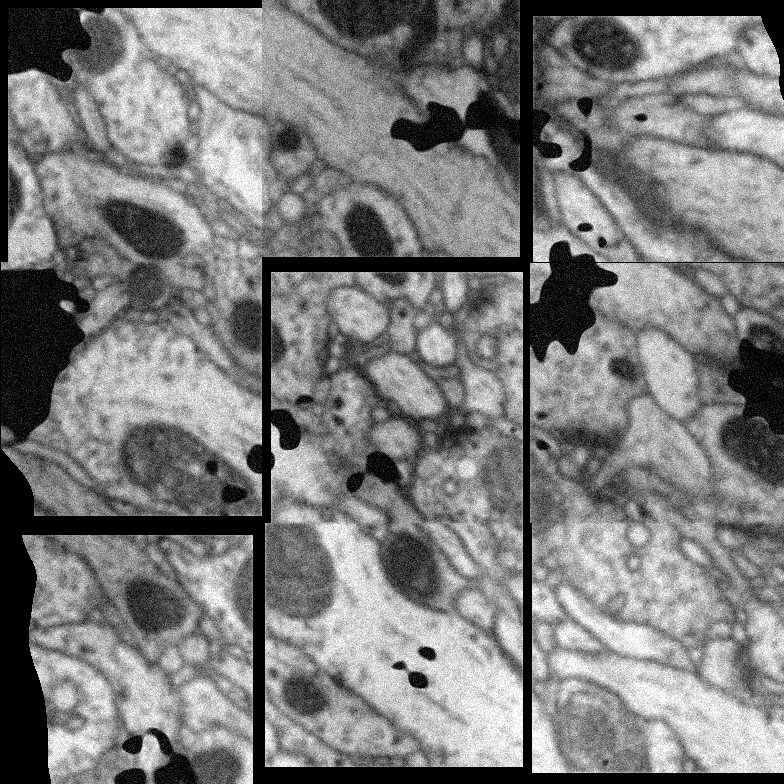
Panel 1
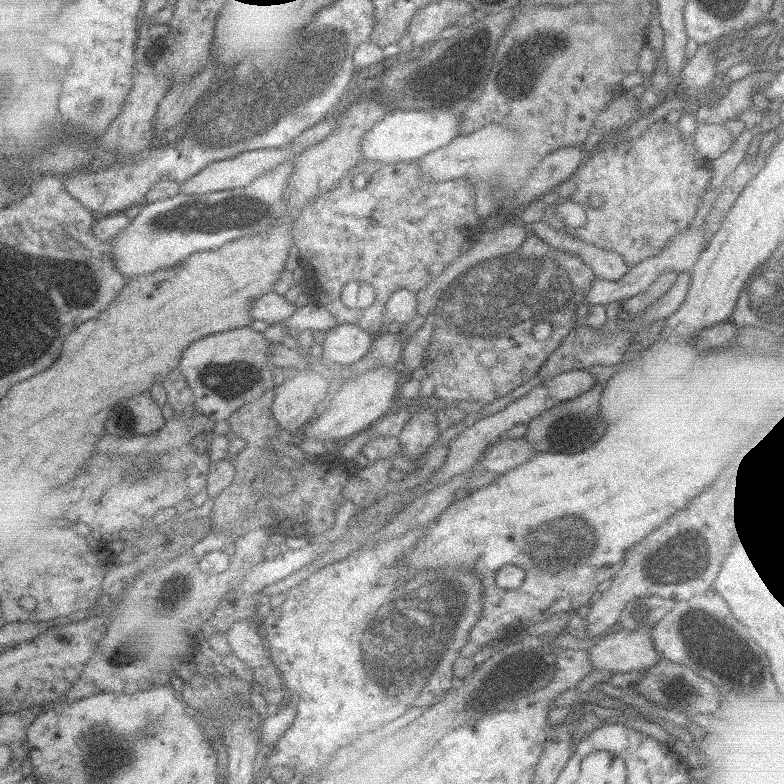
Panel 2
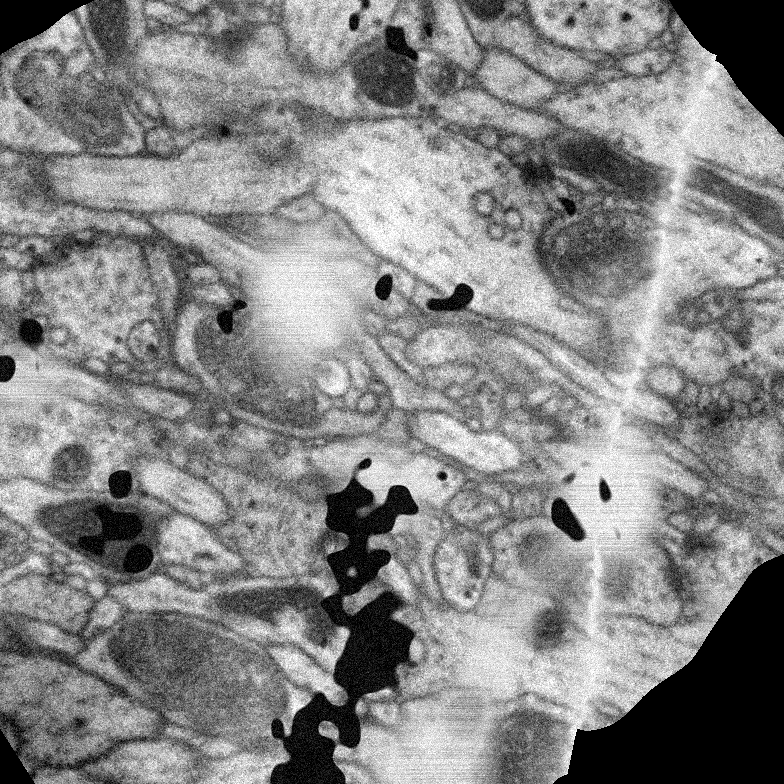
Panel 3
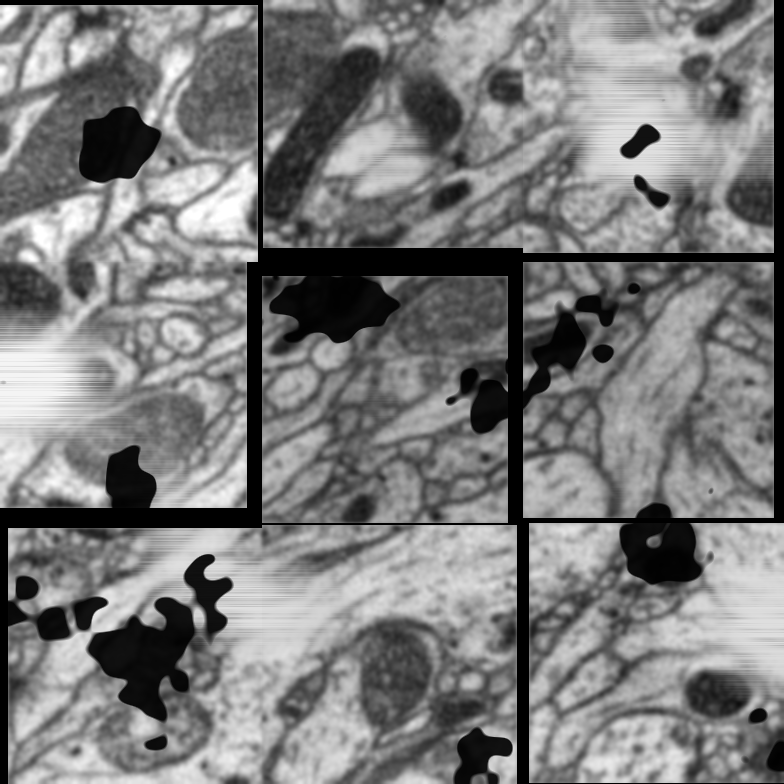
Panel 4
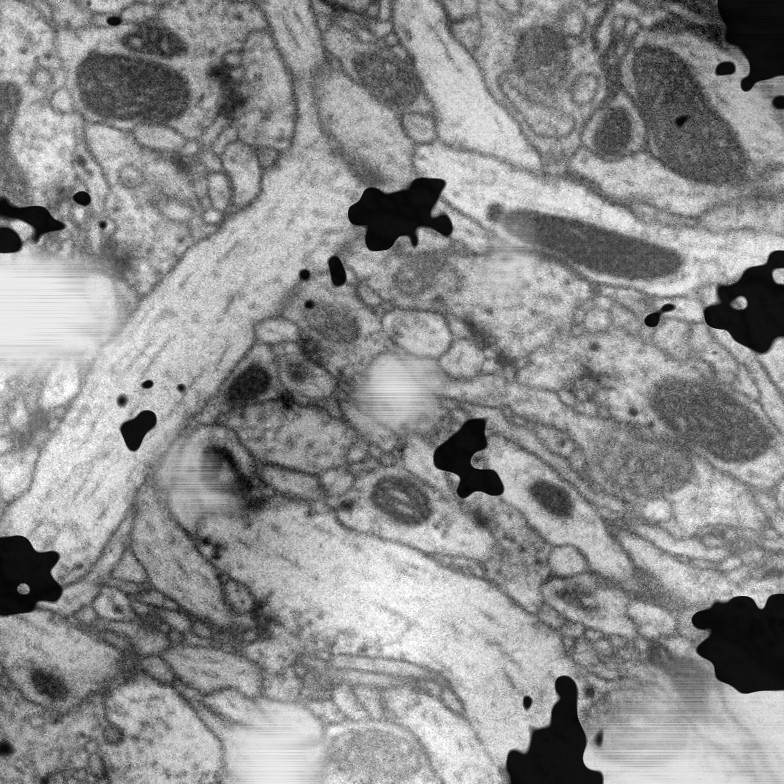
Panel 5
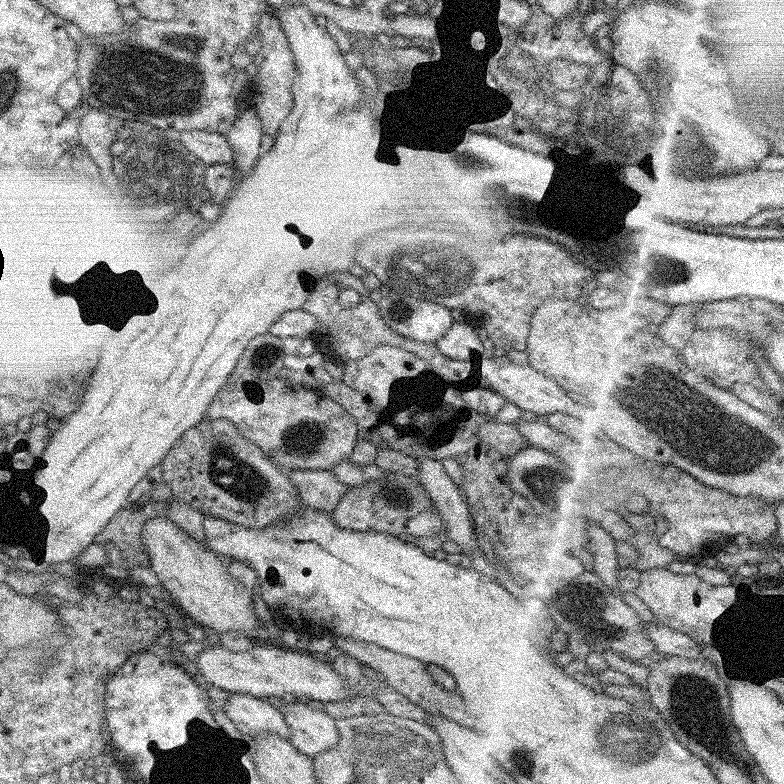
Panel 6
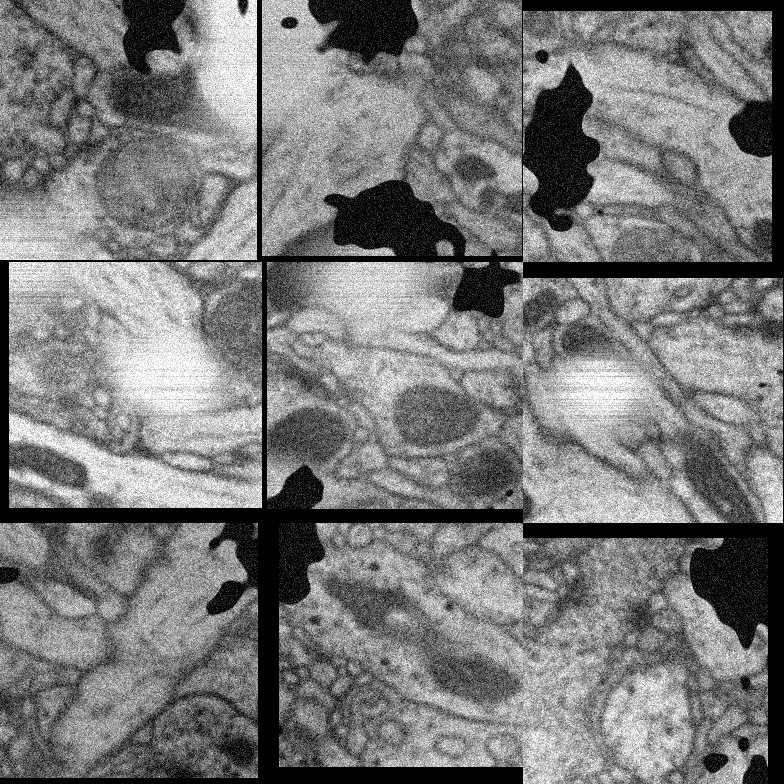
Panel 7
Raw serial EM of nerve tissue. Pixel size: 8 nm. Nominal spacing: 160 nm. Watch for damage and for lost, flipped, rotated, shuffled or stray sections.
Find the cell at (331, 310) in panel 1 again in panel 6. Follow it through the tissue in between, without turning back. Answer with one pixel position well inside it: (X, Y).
(460, 343)

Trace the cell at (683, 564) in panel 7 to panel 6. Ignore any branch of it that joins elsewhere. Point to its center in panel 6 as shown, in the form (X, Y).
(191, 520)

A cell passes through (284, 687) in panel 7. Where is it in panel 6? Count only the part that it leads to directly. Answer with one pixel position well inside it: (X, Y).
(503, 439)

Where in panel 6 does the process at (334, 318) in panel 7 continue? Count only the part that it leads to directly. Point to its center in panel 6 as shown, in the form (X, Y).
(297, 324)

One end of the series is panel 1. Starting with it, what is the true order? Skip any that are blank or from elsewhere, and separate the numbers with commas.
1, 2, 3, 4, 5, 6, 7

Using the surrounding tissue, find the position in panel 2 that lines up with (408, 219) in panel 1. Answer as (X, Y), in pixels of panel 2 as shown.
(233, 334)

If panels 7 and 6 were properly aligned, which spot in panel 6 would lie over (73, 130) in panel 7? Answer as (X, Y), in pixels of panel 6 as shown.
(81, 122)

